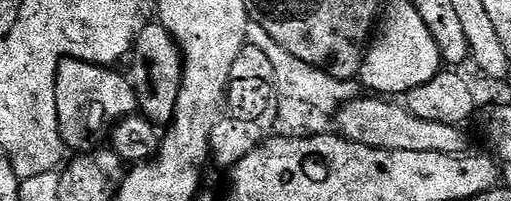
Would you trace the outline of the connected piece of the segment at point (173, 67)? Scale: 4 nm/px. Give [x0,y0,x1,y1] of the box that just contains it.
[130,20,184,128]

